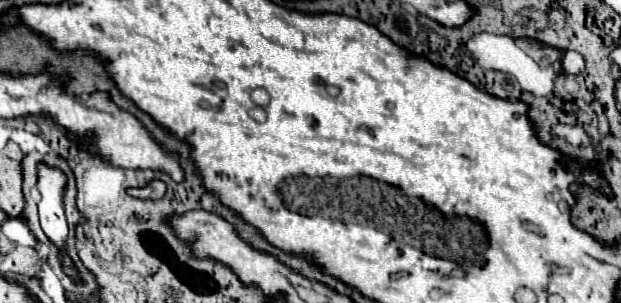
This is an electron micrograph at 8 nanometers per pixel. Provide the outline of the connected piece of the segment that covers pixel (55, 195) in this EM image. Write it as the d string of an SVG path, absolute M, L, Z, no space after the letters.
M39 166L37 188L41 192L41 202L39 202L41 228L53 244L63 248L65 238L67 238L67 220L65 220L65 212L63 212L65 176L55 168Z

